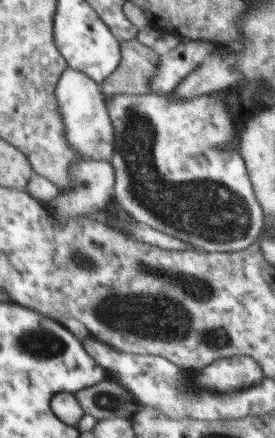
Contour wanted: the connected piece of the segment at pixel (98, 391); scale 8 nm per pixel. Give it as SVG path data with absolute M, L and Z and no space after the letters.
M109 378L92 387L76 391L74 395L85 414L92 415L97 421L110 419L110 417L120 417L131 421L132 417L140 411L134 397L128 395L118 381Z

